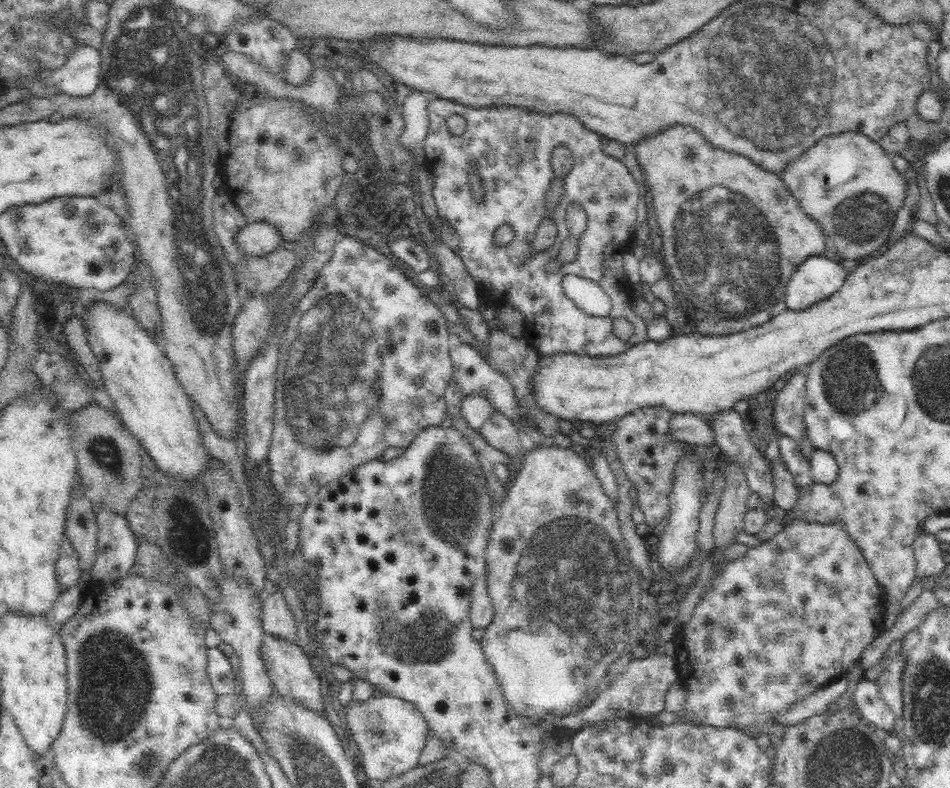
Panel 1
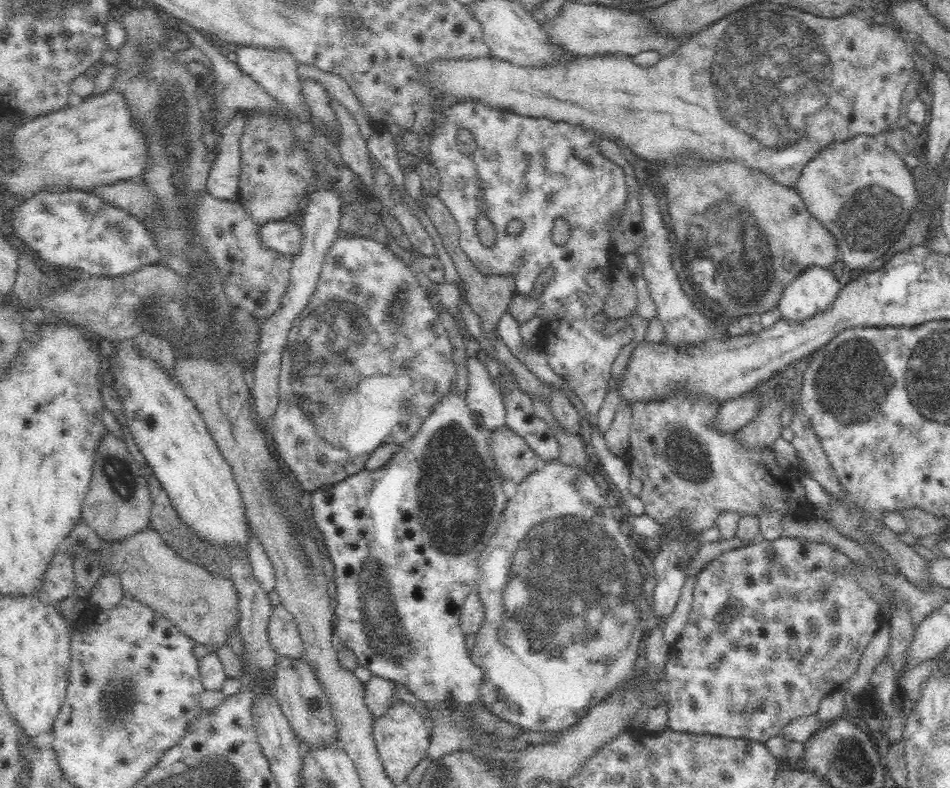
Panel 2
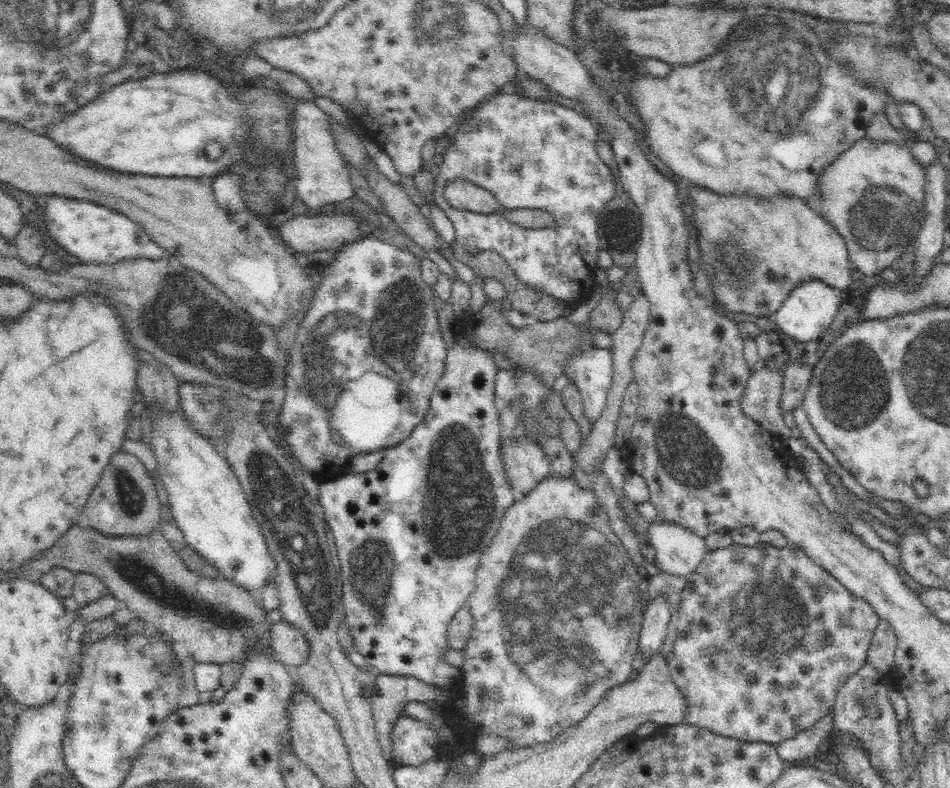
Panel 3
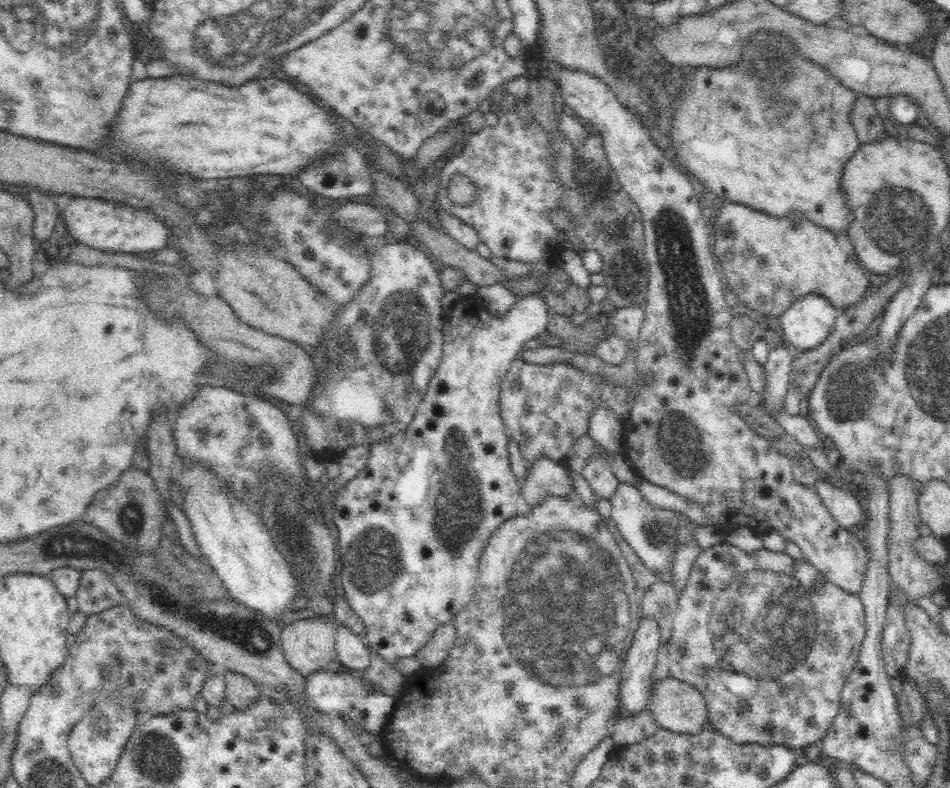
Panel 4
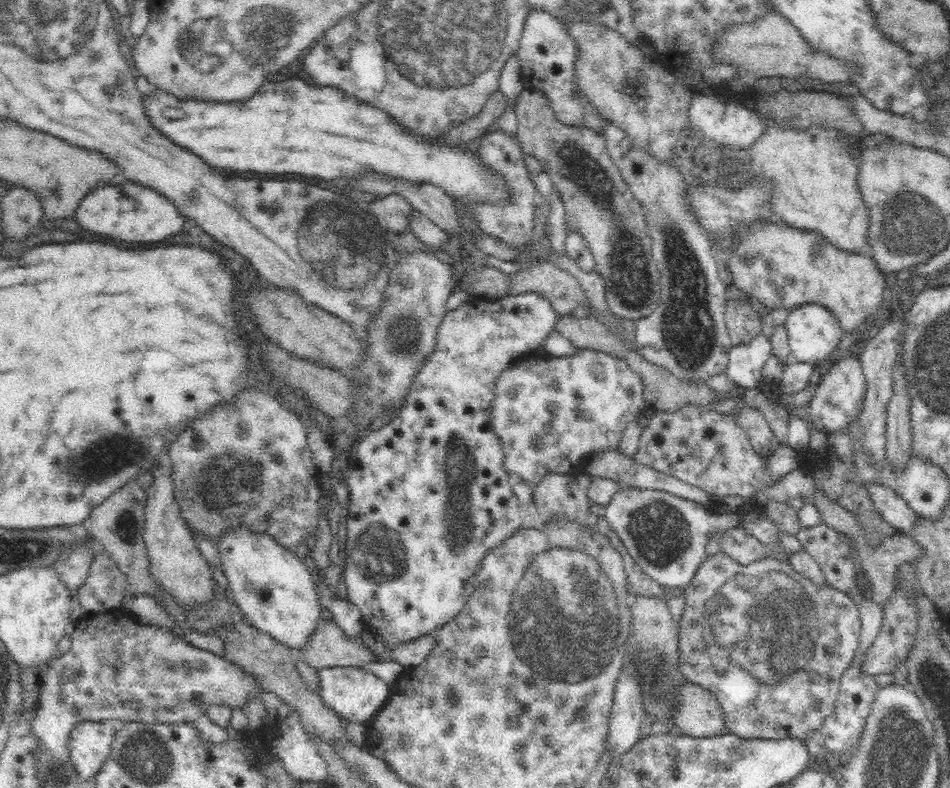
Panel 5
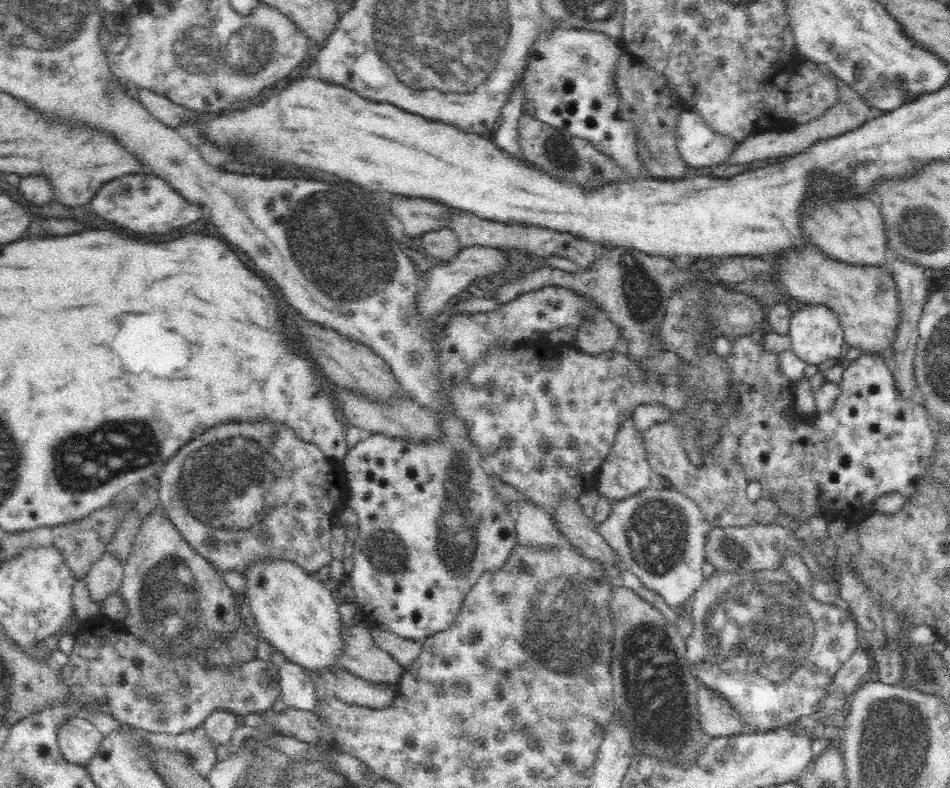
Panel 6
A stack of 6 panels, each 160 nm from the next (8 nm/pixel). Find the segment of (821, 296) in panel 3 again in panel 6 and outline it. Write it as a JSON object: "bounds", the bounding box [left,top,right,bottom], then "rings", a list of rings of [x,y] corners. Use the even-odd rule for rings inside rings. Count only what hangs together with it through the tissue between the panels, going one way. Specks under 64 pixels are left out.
{"bounds":[789,305,846,364],"rings":[[[826,305],[801,306],[791,313],[789,322],[790,349],[803,363],[822,364],[830,358],[842,359],[846,350],[843,330],[838,317]]]}

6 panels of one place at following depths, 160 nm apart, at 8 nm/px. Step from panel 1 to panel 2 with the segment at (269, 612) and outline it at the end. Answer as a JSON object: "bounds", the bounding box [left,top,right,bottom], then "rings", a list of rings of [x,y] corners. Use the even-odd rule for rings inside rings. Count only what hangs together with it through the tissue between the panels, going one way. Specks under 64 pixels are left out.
{"bounds":[267,602,305,658],"rings":[[[283,602],[272,607],[267,631],[270,644],[277,654],[292,658],[305,656],[305,646],[298,623]]]}

